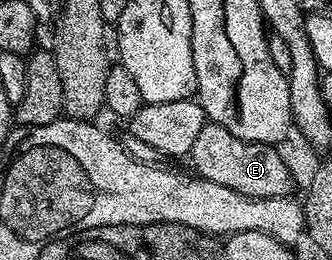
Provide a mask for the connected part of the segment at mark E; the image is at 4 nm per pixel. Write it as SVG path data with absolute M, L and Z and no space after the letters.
M204 123L201 134L193 142L193 150L189 153L189 161L194 175L200 180L217 182L217 186L229 186L229 190L237 190L237 194L257 198L273 198L285 196L292 191L293 183L289 170L281 160L278 147L270 144L254 144L237 138L237 134L229 134L225 126Z

